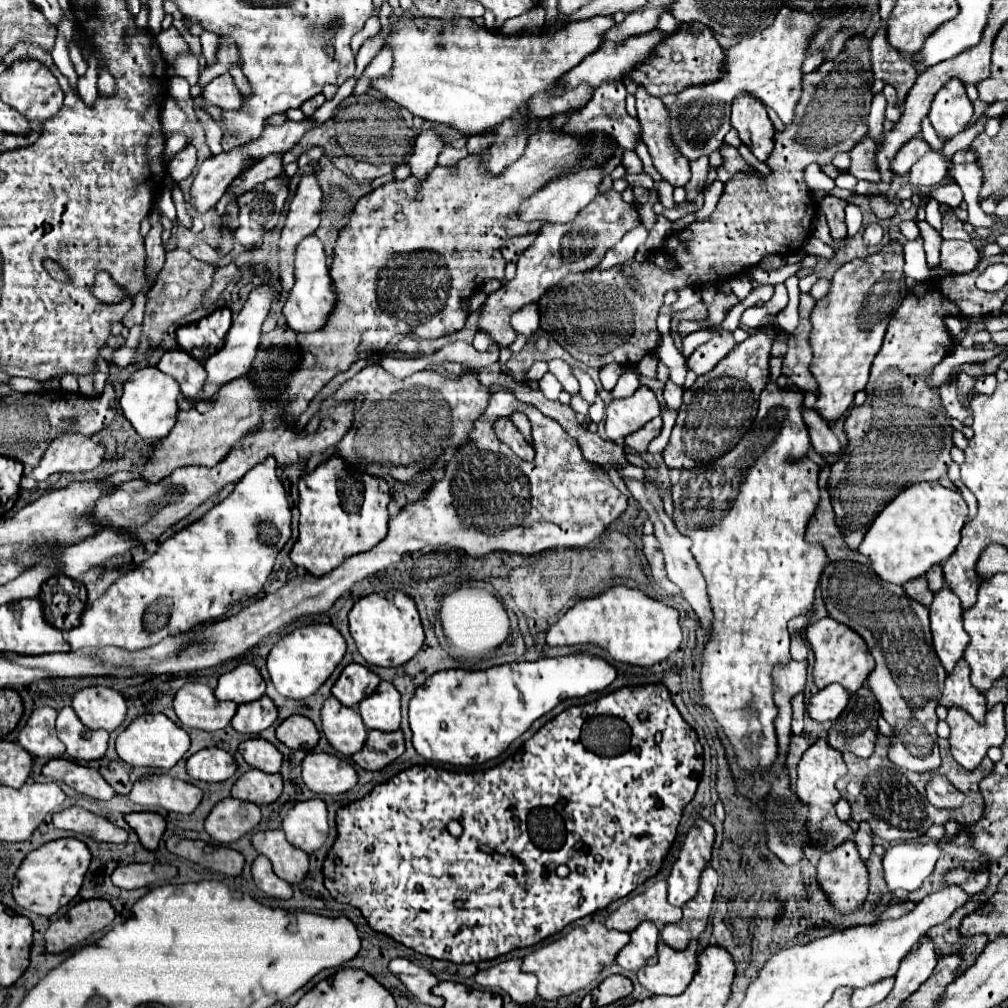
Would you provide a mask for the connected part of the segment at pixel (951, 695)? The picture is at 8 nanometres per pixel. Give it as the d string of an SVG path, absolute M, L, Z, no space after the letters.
M957 661L951 675L945 679L945 689L939 699L939 705L943 707L961 707L965 709L973 719L983 721L985 717L985 697L973 689L969 681L969 665L965 661Z

